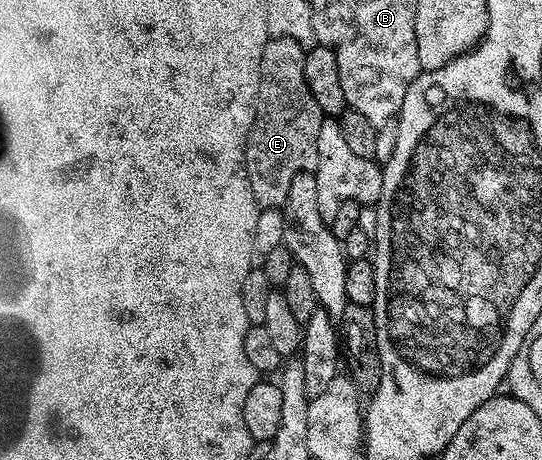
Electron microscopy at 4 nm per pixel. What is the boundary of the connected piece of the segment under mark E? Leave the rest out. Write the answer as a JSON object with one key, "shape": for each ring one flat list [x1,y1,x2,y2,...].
{"shape":[[269,37,262,52,260,65,260,95,256,101,256,122,252,125,252,134,248,137,246,168,250,188,257,202,264,208,283,208,288,203,290,186,302,172,315,171,318,164,318,128,322,128,325,114,318,108,318,100,306,84,305,47,294,39]]}

